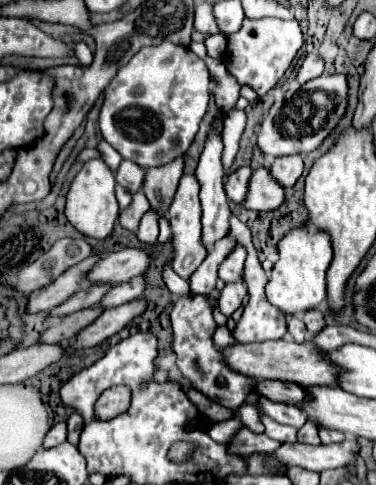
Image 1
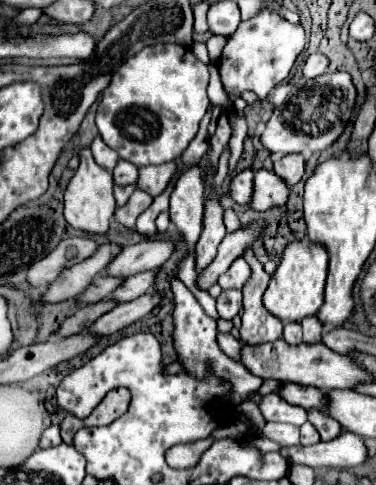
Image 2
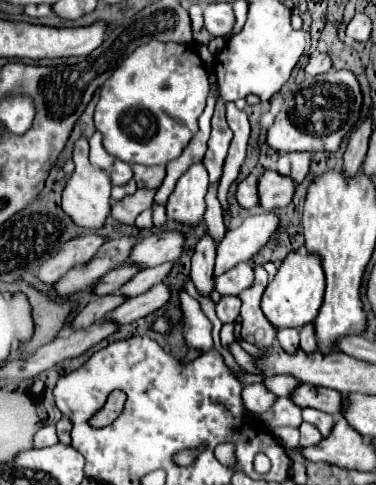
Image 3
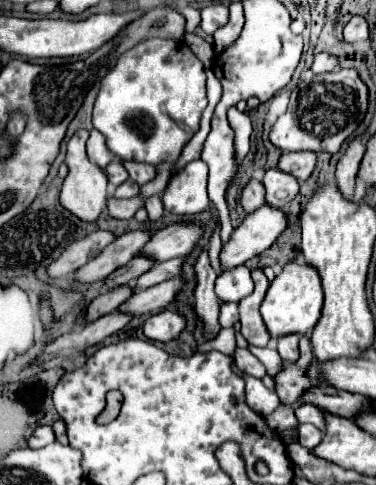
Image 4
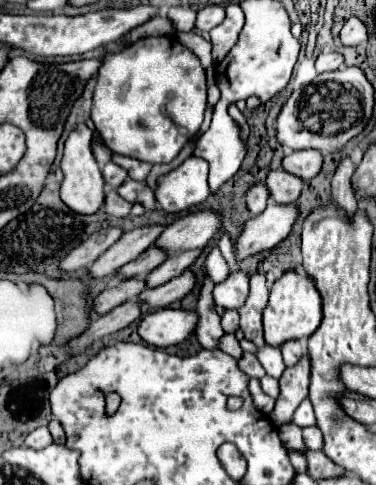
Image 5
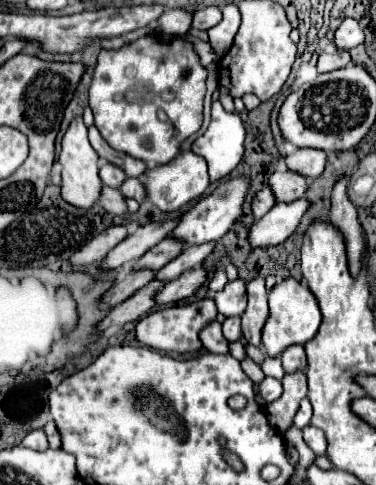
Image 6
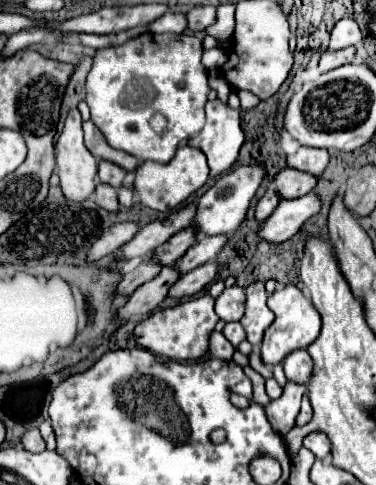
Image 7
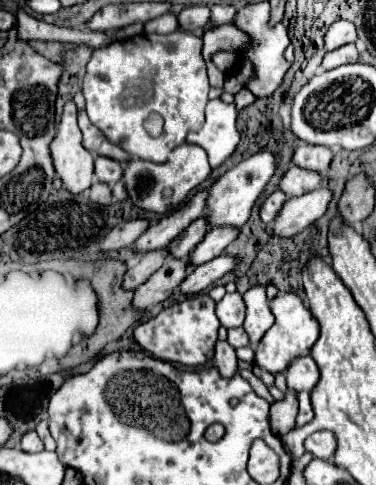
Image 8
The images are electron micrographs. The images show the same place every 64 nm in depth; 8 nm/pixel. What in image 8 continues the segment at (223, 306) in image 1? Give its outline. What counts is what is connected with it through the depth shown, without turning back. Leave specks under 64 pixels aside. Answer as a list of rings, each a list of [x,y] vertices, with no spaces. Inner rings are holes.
[[[244,328],[228,330],[228,344],[230,344],[232,348],[244,348],[244,346],[250,346],[250,340],[248,340],[248,334],[244,332]]]

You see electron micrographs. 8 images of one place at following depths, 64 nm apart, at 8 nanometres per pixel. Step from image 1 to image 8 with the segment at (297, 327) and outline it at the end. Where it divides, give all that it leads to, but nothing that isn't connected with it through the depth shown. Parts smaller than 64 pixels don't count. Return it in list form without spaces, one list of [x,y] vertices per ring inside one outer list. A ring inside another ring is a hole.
[[[302,356],[300,360],[296,360],[296,364],[288,368],[286,380],[288,380],[288,388],[294,392],[304,392],[304,390],[312,392],[312,388],[320,380],[320,372],[312,356]]]

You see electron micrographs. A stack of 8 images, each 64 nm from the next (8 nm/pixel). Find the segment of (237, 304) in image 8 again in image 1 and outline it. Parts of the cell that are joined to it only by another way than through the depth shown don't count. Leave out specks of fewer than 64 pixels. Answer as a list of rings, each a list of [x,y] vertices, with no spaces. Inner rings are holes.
[[[238,244],[232,252],[232,256],[228,256],[228,260],[224,260],[224,264],[220,266],[220,278],[230,284],[230,282],[240,282],[244,276],[244,260],[246,260],[246,252],[244,248]]]

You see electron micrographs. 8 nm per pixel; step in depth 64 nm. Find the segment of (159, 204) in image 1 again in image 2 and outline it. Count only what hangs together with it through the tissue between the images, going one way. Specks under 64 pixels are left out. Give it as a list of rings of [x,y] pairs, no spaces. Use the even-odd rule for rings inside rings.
[[[174,162],[160,164],[160,166],[142,166],[140,174],[138,174],[138,188],[152,196],[158,196],[166,188],[166,184],[174,172],[176,172]]]

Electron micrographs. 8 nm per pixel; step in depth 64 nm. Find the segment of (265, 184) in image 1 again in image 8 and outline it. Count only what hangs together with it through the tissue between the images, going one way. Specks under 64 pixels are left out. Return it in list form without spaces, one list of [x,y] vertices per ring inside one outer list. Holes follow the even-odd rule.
[[[290,166],[290,170],[280,180],[280,188],[286,192],[288,198],[292,198],[292,196],[302,196],[310,190],[316,190],[320,182],[322,182],[322,176],[318,172]]]

